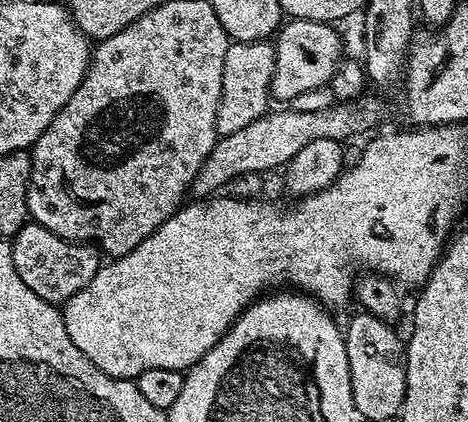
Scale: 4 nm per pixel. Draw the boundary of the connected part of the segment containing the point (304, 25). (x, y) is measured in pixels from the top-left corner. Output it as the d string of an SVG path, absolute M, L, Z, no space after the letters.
M290 18L282 22L276 36L275 73L269 86L274 100L293 100L307 90L319 90L330 82L343 58L341 39L336 26L319 21Z

